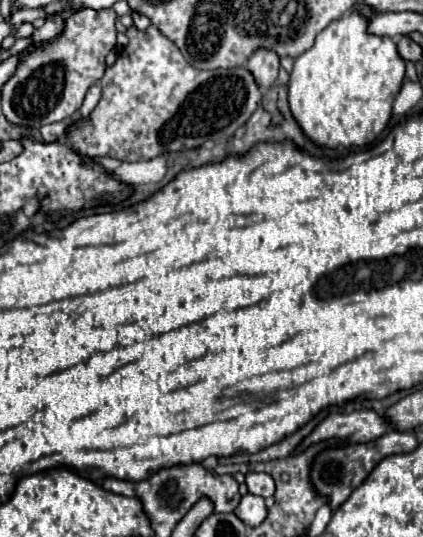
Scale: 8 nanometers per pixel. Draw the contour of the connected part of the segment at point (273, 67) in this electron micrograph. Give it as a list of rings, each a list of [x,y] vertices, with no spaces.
[[[258,49],[246,63],[246,69],[254,75],[256,85],[266,91],[278,77],[278,67],[280,67],[280,59],[276,57],[276,53],[268,53],[266,49]]]

